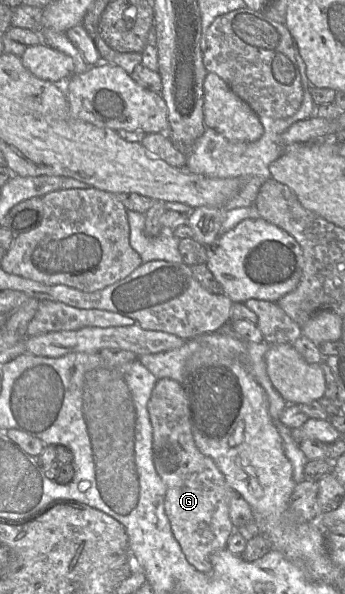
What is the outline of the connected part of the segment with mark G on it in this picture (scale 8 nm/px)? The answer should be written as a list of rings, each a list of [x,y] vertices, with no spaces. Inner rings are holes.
[[[170,378],[158,379],[148,401],[147,409],[152,425],[153,463],[156,472],[166,486],[164,509],[173,535],[180,544],[188,562],[196,570],[210,574],[213,569],[211,556],[216,551],[226,548],[229,537],[235,531],[229,517],[232,488],[215,462],[203,455],[195,445],[188,398],[178,382]]]

